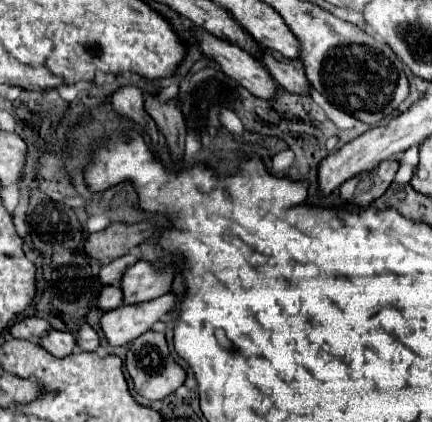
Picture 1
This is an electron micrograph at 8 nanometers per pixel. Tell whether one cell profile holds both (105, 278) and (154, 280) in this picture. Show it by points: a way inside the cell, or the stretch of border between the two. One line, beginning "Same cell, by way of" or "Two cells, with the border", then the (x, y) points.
Two cells, with the border (119, 286), (123, 274), (126, 272), (126, 269), (129, 269), (130, 267), (132, 267), (132, 265), (135, 265), (139, 260)

